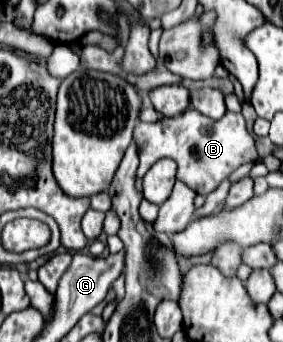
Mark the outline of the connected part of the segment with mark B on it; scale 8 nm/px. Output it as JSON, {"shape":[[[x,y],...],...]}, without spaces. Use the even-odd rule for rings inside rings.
{"shape":[[[190,107],[186,113],[172,119],[162,117],[156,123],[138,123],[134,141],[138,143],[140,153],[140,167],[136,173],[138,179],[142,179],[158,159],[170,157],[178,163],[176,177],[204,197],[212,193],[240,165],[258,159],[254,139],[248,133],[240,113],[226,113],[222,119],[212,121],[210,117],[204,117],[200,111]]]}

